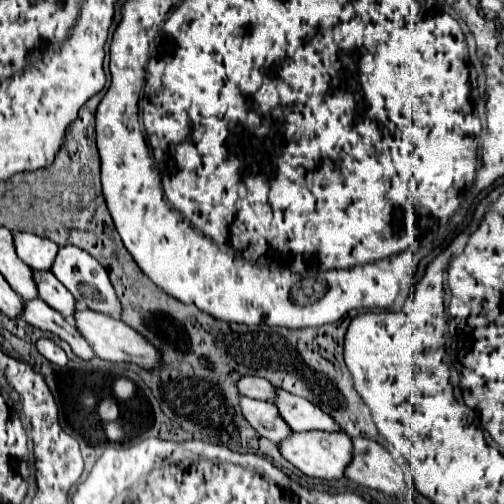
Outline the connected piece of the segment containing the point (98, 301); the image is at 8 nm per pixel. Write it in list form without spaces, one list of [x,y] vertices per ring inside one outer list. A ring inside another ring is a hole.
[[[62,246],[58,250],[56,264],[52,266],[52,274],[66,288],[70,288],[70,292],[76,296],[78,308],[88,308],[88,310],[94,310],[94,312],[100,312],[100,314],[106,314],[106,316],[112,316],[112,318],[120,318],[122,306],[120,306],[120,300],[116,296],[114,286],[110,284],[108,272],[88,252],[76,248],[76,246]]]

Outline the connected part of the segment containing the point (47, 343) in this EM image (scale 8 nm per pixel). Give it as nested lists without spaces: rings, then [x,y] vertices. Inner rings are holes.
[[[42,338],[42,340],[38,340],[38,342],[36,342],[36,348],[38,348],[38,352],[40,352],[46,360],[50,360],[52,364],[56,364],[56,366],[60,366],[60,368],[64,368],[64,366],[66,366],[68,358],[66,358],[64,350],[62,350],[60,346],[56,346],[52,340]]]

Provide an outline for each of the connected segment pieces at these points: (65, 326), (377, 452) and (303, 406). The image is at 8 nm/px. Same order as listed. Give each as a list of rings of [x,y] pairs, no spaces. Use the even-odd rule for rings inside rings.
[[[36,298],[32,302],[26,302],[24,306],[24,320],[28,324],[32,324],[34,328],[40,328],[44,332],[56,334],[60,340],[68,342],[72,352],[82,358],[82,360],[92,360],[96,358],[94,350],[90,348],[90,344],[84,340],[84,336],[78,332],[78,328],[70,322],[66,322],[60,312],[56,312],[54,308],[50,308],[44,300]]]
[[[354,438],[352,444],[354,460],[348,466],[346,478],[366,488],[384,492],[386,496],[410,494],[400,464],[390,456],[390,452],[382,444],[370,438]]]
[[[278,390],[276,406],[280,410],[280,416],[284,422],[292,426],[294,432],[310,432],[310,430],[322,430],[322,432],[344,432],[326,412],[322,412],[318,406],[308,402],[306,398],[294,396],[286,390]]]

